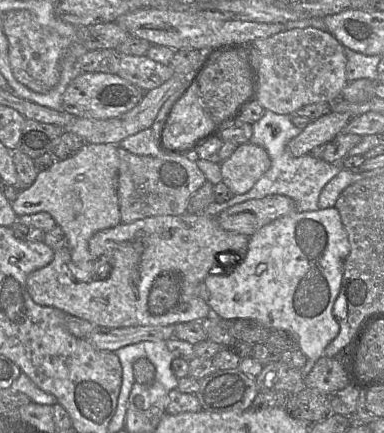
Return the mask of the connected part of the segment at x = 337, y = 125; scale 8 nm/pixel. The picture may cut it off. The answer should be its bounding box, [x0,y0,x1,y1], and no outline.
[287,111,352,157]

